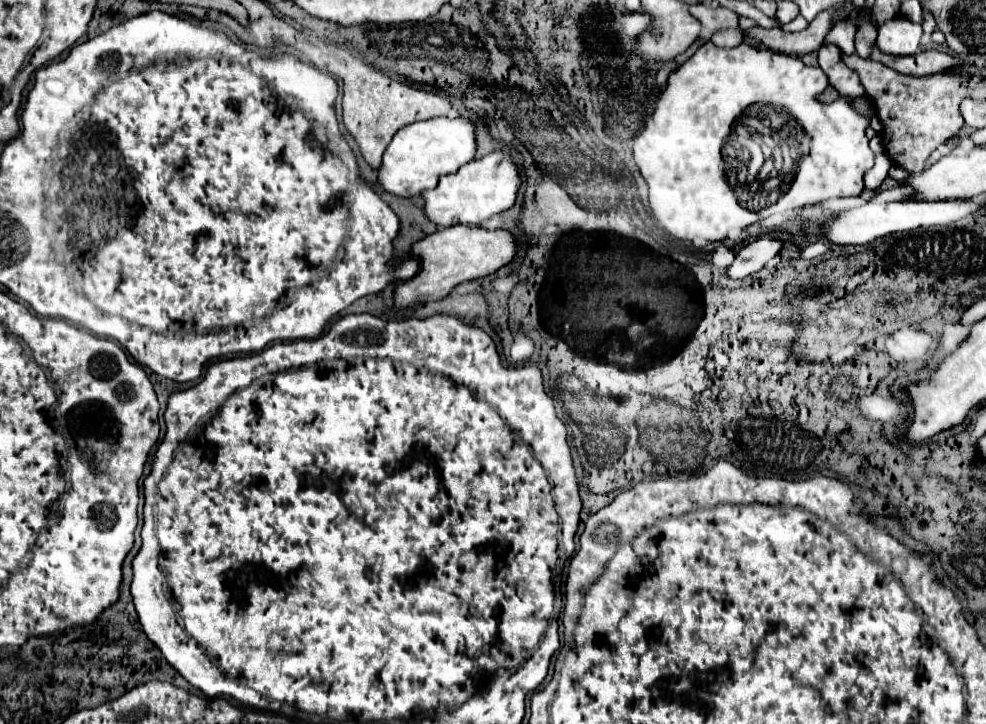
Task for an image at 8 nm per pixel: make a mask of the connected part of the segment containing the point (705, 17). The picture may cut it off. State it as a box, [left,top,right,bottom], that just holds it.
[688,4,738,36]

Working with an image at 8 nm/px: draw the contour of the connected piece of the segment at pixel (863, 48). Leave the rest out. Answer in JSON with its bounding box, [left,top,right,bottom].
[855,22,876,59]

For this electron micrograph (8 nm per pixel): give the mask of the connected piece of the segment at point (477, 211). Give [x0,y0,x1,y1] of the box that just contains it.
[424,152,520,228]

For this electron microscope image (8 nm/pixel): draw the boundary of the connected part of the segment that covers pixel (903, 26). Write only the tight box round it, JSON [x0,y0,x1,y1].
[878,16,922,56]

